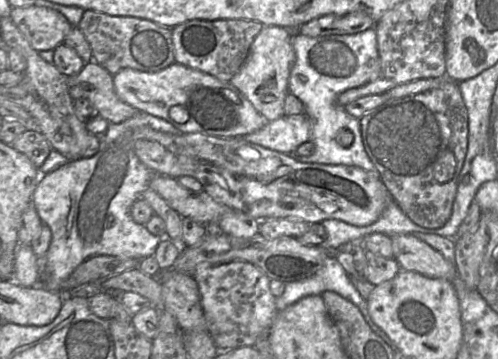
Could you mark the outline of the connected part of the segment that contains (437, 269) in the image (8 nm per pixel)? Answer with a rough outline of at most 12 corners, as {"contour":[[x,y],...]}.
{"contour":[[414,234],[391,236],[401,270],[452,281],[455,263]]}

